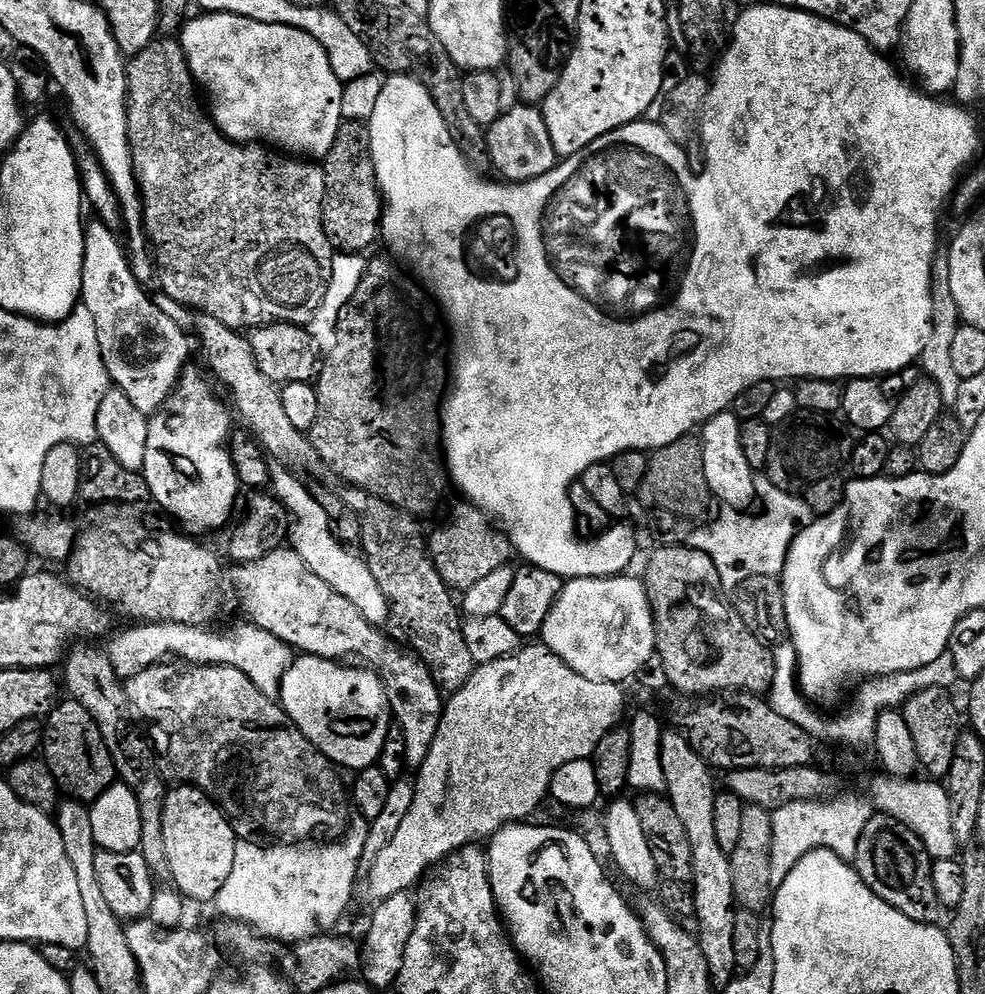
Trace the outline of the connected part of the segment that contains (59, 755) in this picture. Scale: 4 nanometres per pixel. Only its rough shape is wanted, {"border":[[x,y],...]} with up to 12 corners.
{"border":[[86,706],[46,717],[42,756],[75,799],[93,802],[116,767]]}

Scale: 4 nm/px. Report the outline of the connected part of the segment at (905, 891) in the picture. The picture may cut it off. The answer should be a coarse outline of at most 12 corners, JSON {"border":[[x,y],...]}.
{"border":[[873,814],[854,867],[919,924],[939,925],[933,863],[922,838]]}

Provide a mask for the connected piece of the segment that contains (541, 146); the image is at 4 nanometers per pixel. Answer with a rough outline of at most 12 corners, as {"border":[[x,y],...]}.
{"border":[[521,102],[487,125],[505,181],[542,178],[558,163],[539,107]]}

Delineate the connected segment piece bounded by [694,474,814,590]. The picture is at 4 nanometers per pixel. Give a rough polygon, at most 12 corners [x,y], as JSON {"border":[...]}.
{"border":[[757,475],[764,512],[724,510],[696,529],[725,589],[779,577],[808,503]]}

